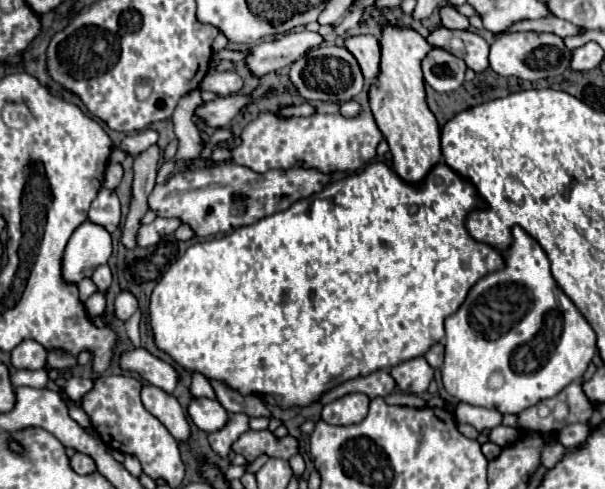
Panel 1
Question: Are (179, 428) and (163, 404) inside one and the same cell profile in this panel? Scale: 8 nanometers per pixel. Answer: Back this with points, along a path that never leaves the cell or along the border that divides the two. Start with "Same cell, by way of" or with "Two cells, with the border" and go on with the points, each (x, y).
Same cell, by way of (177, 418)

